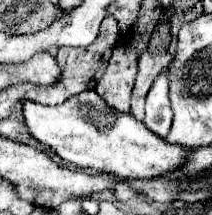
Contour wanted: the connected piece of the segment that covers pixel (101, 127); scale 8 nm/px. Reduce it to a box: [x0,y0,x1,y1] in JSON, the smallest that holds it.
[24,91,190,179]

